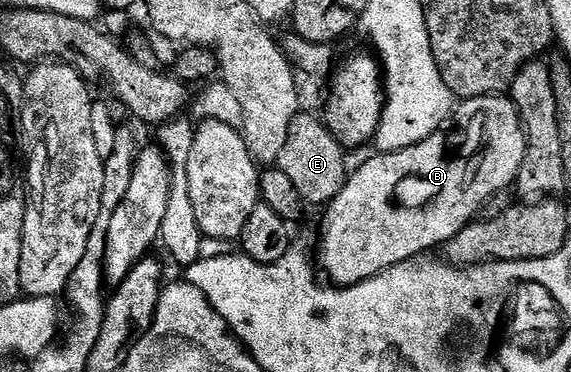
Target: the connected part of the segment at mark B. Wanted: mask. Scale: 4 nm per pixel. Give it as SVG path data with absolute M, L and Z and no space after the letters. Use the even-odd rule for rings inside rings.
M508 95L480 96L470 100L461 100L456 105L451 117L451 123L442 127L441 131L436 132L435 135L427 137L423 142L419 142L415 146L407 146L406 148L385 150L377 155L381 156L371 157L366 164L361 164L354 172L352 169L348 173L343 190L339 190L336 198L324 209L325 217L321 220L321 241L317 244L315 260L319 265L320 271L322 273L325 271L333 279L330 281L337 286L360 284L361 281L370 280L381 272L390 271L395 265L402 264L405 260L412 260L414 256L428 253L430 250L440 249L451 238L455 238L455 234L463 231L468 224L474 223L475 217L481 211L483 202L487 202L487 198L491 198L493 192L503 192L512 189L516 185L517 175L525 158L524 126L521 124L521 118L517 113L516 106Z

